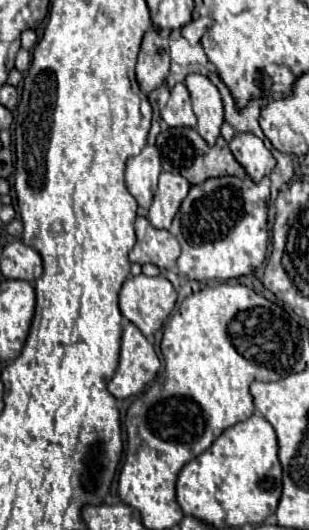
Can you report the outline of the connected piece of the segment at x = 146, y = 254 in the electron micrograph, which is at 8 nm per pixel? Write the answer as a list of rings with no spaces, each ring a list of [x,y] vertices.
[[[145,217],[135,221],[137,243],[129,253],[131,263],[153,263],[159,269],[173,269],[181,253],[177,239],[165,229],[153,229]]]

